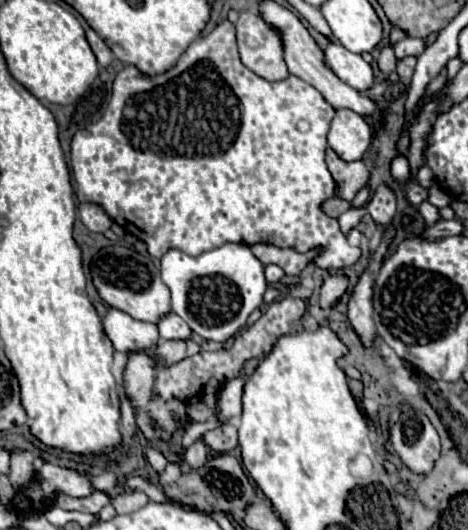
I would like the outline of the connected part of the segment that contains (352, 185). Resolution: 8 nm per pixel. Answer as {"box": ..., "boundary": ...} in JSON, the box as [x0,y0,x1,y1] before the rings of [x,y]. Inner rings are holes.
{"box":[327,150,371,200],"boundary":[[[327,150],[327,168],[337,184],[335,194],[345,200],[353,200],[361,186],[367,186],[371,180],[371,172],[363,160],[341,162],[341,158],[333,154],[333,150]]]}

